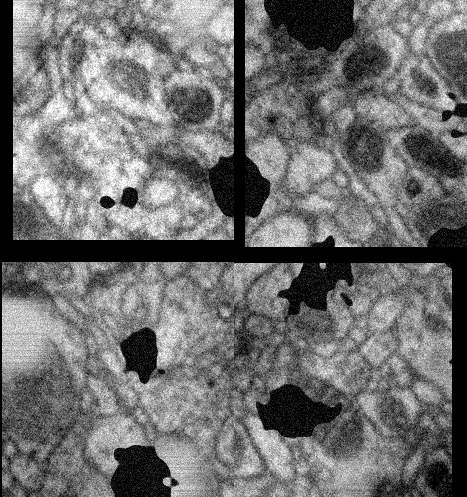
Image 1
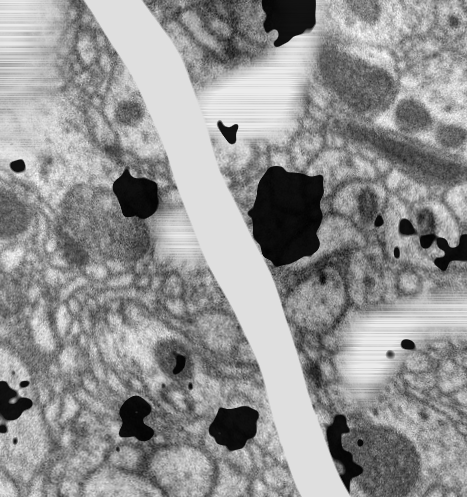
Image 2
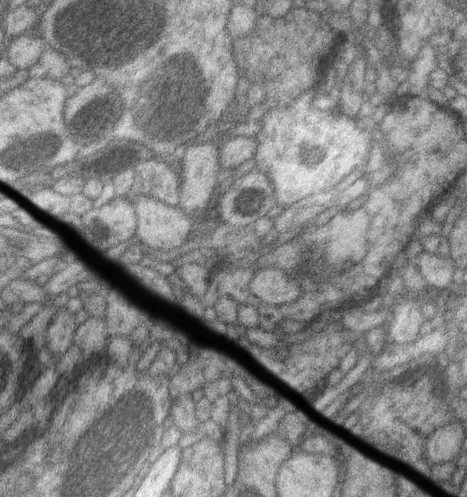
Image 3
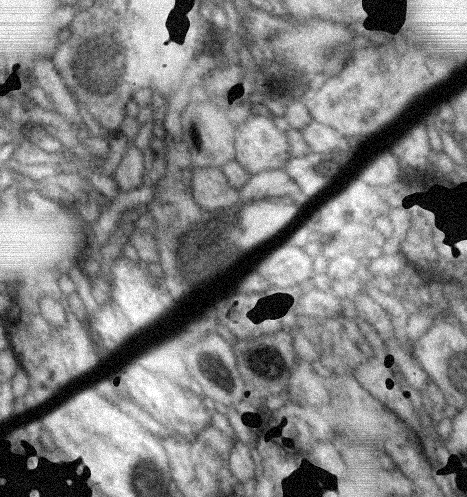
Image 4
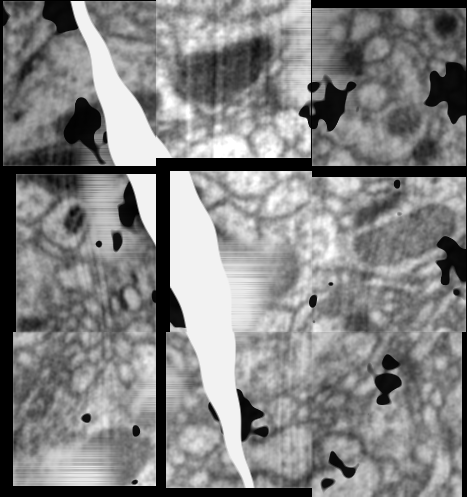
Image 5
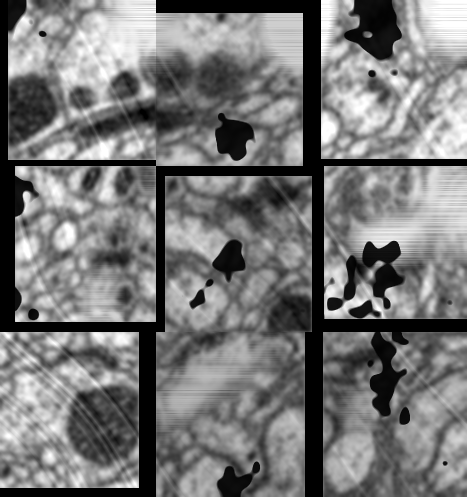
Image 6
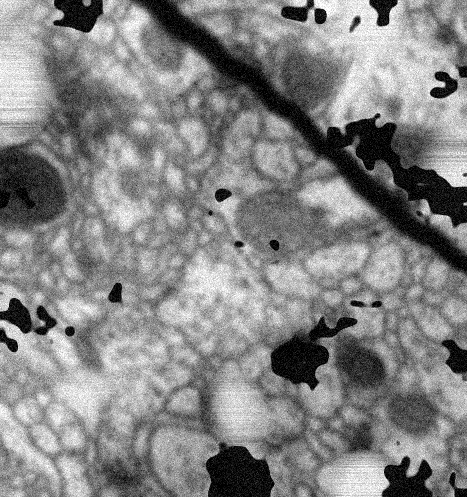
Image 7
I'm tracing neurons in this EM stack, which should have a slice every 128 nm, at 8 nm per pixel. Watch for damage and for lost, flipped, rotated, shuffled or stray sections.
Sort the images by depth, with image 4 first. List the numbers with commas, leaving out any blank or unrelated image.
4, 7, 5, 2, 6, 3, 1

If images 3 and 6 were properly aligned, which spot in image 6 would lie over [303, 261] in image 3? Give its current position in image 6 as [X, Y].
[359, 198]

